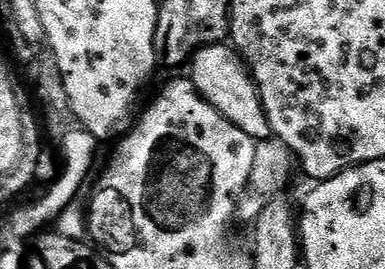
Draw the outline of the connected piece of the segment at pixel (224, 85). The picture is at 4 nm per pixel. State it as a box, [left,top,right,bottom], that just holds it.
[190,43,273,141]

